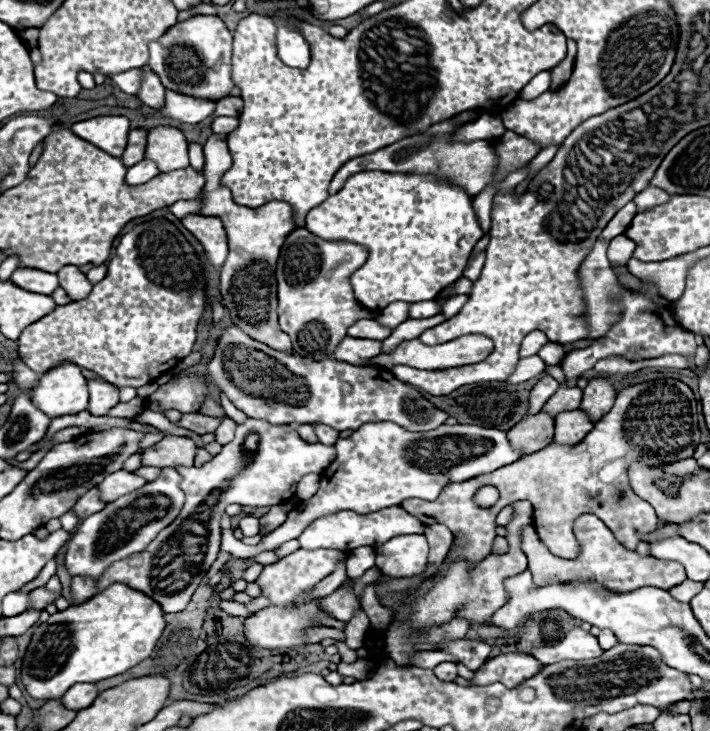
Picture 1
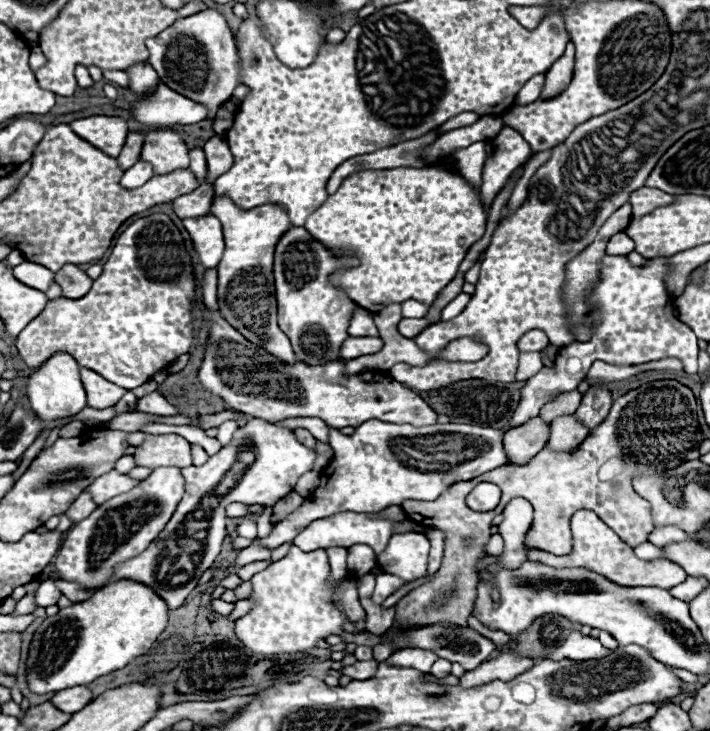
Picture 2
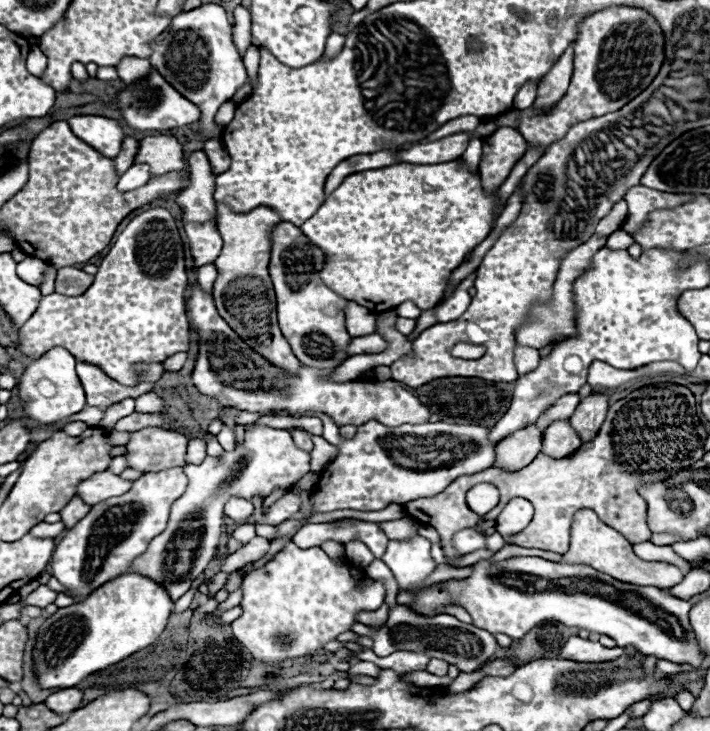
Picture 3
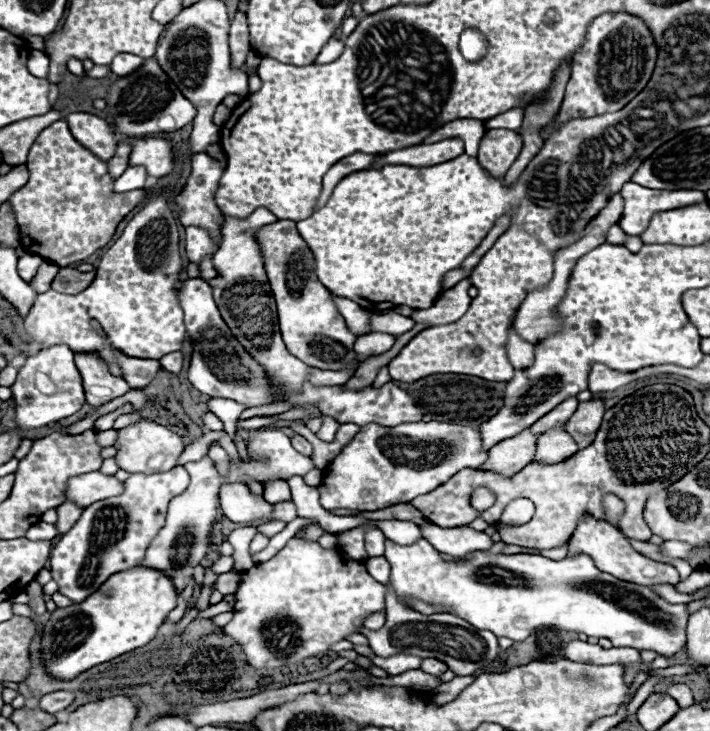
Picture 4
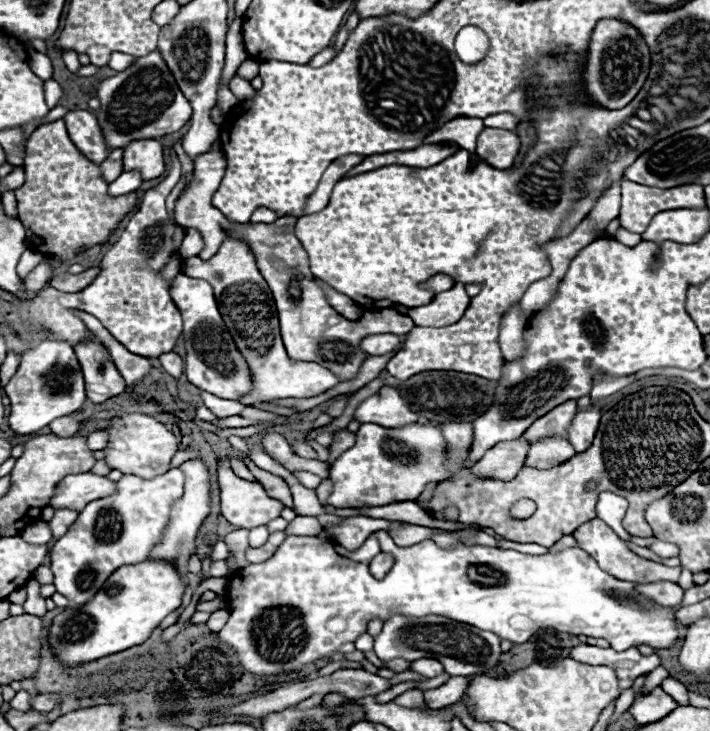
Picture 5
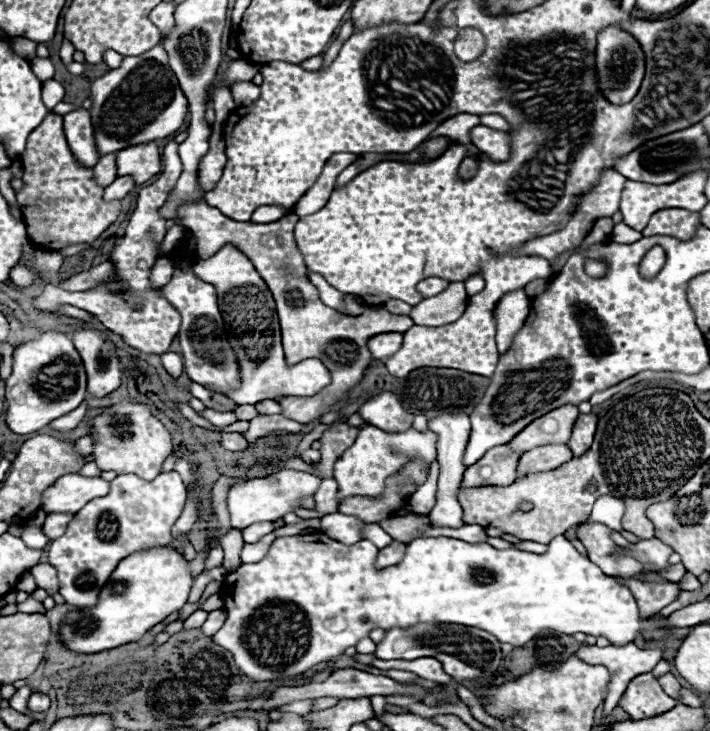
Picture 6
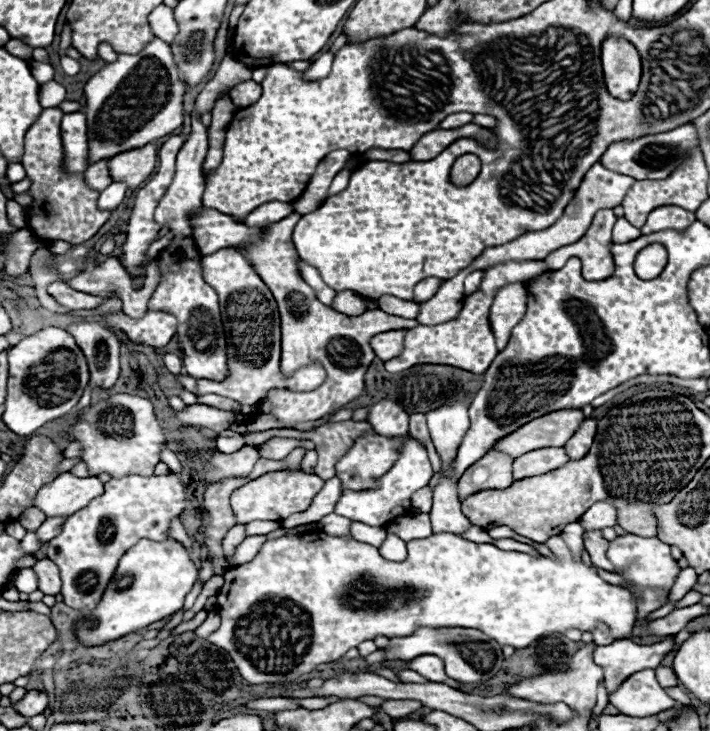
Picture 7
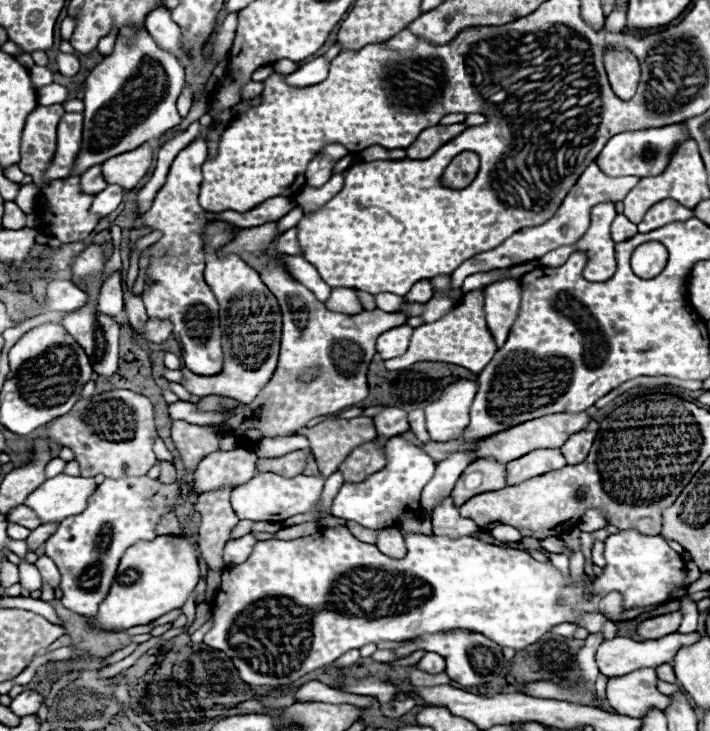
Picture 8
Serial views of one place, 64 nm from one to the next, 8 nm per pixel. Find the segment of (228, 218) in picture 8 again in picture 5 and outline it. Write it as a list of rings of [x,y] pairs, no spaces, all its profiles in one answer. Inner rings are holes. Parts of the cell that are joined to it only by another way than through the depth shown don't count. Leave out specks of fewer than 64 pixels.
[[[260,207],[251,216],[250,222],[253,223],[272,223],[278,219],[278,214],[270,208]]]

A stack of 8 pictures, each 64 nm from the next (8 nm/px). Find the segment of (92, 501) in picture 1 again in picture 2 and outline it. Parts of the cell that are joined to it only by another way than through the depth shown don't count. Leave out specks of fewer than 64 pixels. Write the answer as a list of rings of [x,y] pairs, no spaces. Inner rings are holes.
[[[82,492],[82,494],[72,502],[72,506],[70,506],[64,514],[72,520],[72,524],[76,524],[78,520],[84,520],[86,516],[90,516],[92,508],[94,508],[94,502],[90,500],[90,494]]]

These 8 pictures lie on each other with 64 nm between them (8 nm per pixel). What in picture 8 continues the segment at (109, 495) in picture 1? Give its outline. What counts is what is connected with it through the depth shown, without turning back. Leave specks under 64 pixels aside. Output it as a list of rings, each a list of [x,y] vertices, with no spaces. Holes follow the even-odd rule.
[[[58,474],[28,494],[24,506],[28,506],[40,518],[40,524],[60,522],[80,514],[86,508],[86,500],[94,488],[94,478]]]

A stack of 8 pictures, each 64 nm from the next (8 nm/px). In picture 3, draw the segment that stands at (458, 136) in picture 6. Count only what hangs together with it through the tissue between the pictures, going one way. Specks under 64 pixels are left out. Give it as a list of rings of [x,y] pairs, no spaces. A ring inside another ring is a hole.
[[[461,116],[440,126],[426,140],[432,142],[458,132],[473,132],[479,124],[480,119],[476,116]],[[472,137],[466,151],[462,154],[462,158],[472,164],[472,168],[478,168],[478,162],[481,160],[482,155],[482,140],[477,137]]]

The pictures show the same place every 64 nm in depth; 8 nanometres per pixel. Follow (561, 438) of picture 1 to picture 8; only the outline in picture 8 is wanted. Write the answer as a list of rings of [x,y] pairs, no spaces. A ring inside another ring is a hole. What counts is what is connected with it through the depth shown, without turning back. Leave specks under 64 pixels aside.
[[[544,448],[528,452],[518,460],[506,464],[506,486],[520,484],[532,476],[540,476],[566,466],[566,460],[558,448]]]

